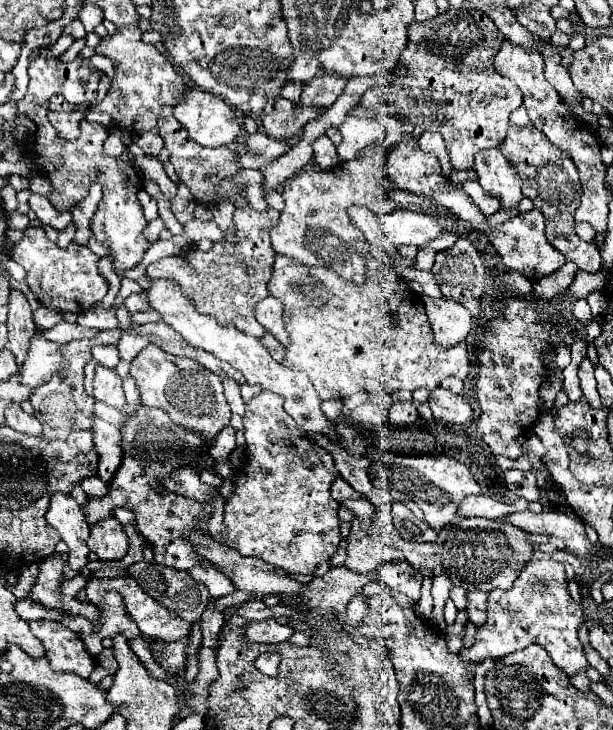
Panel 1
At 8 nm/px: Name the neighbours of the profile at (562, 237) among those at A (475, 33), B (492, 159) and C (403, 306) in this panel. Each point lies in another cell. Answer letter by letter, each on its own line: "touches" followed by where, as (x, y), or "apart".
A: touches (509, 125)
B: touches (515, 168)
C: apart

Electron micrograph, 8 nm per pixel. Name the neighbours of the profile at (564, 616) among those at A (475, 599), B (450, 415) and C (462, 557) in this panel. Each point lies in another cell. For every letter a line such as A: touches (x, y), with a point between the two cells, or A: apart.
A: touches (486, 611)
B: apart
C: touches (514, 580)

